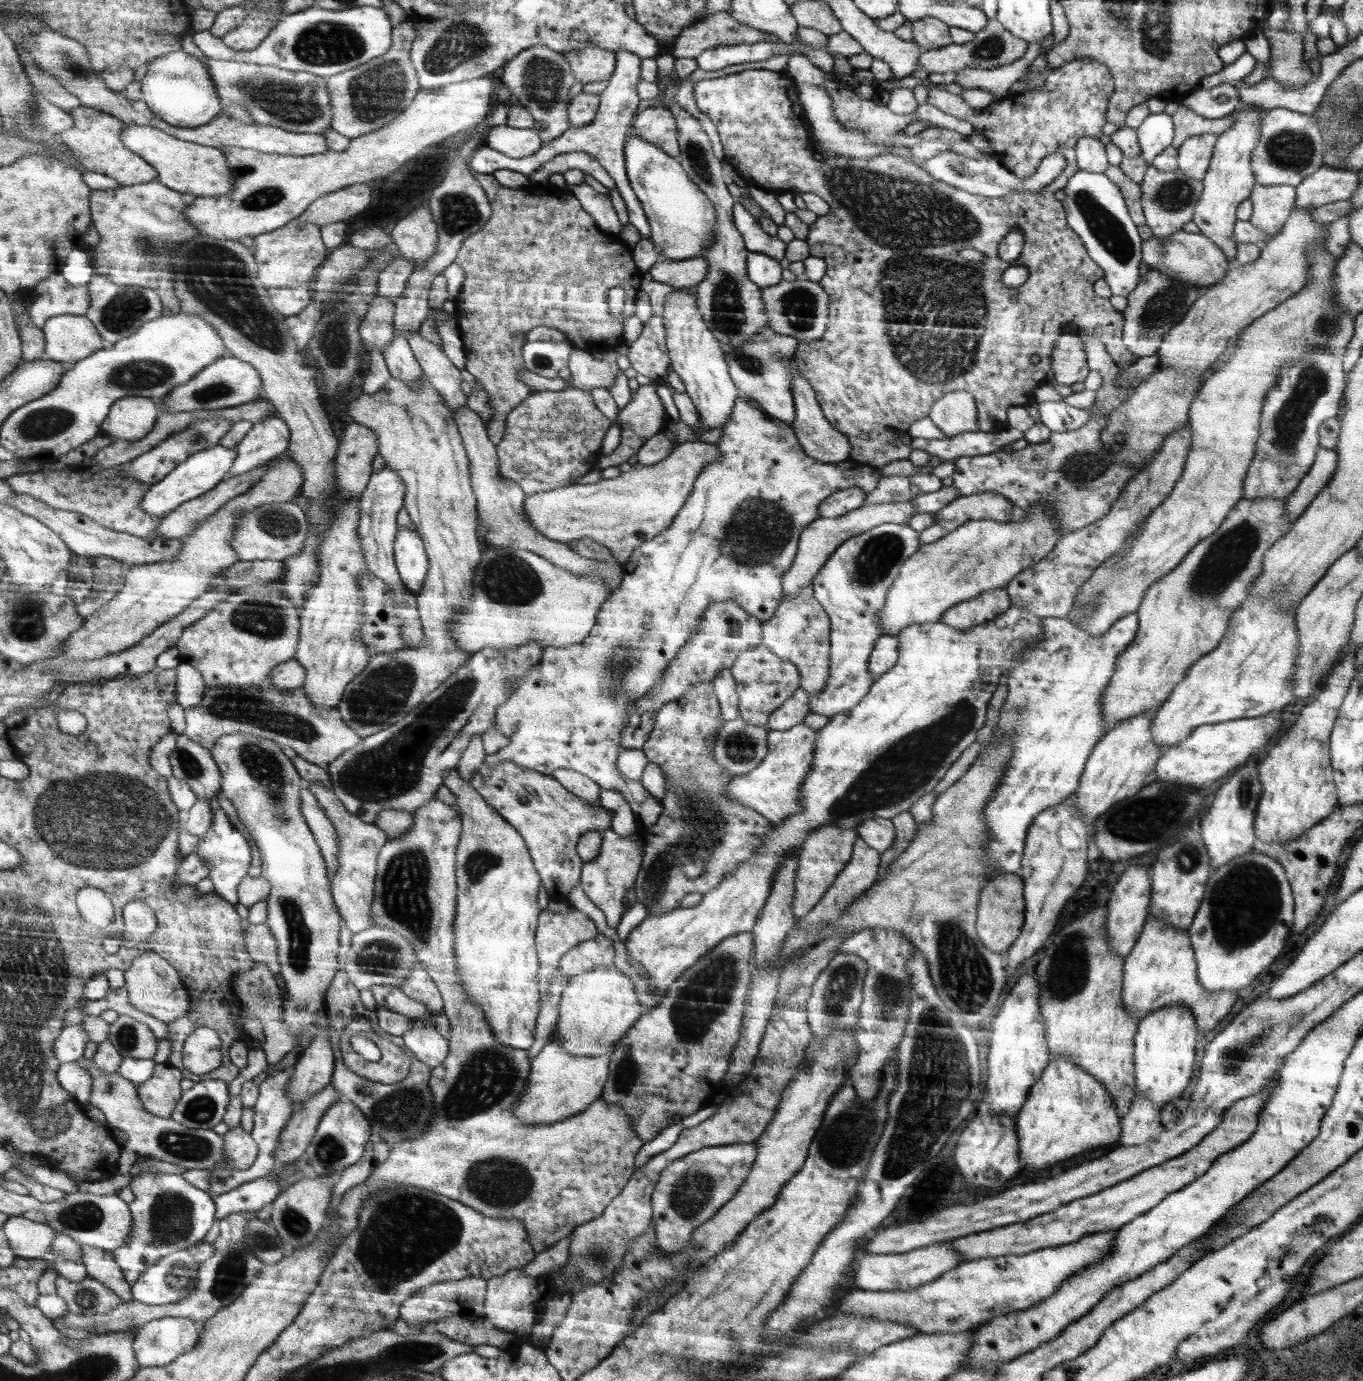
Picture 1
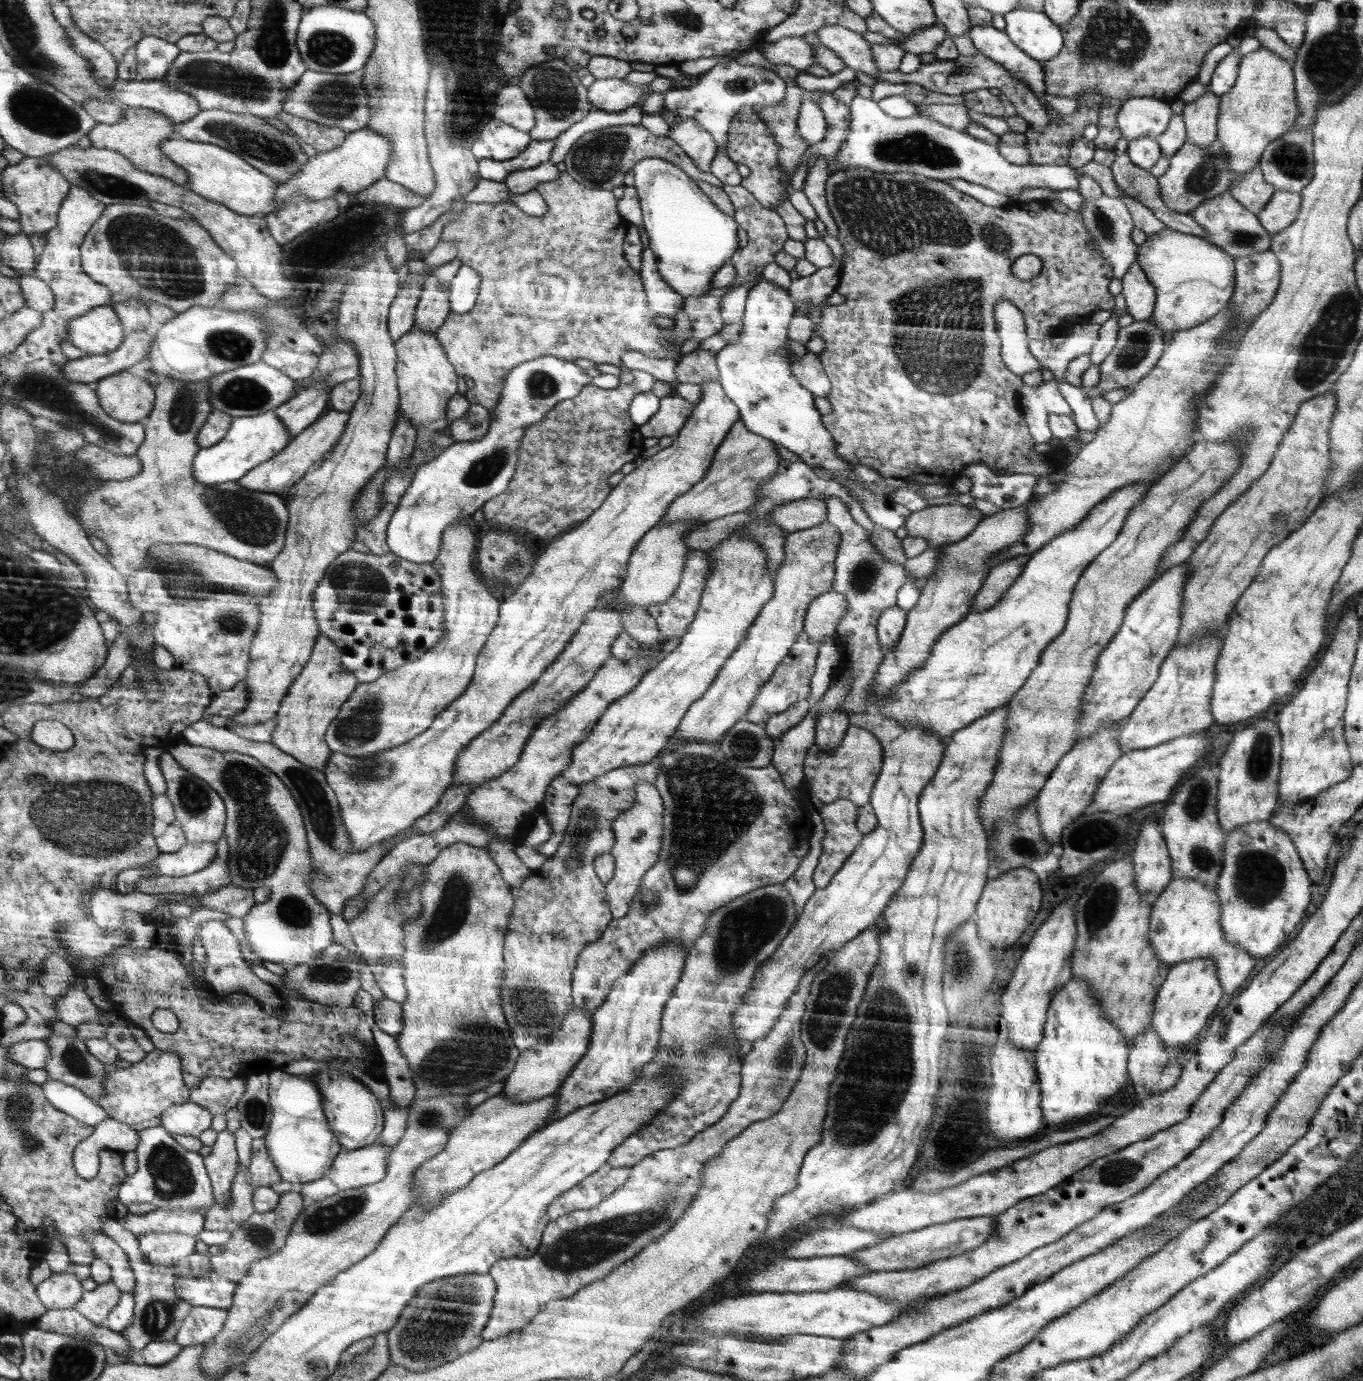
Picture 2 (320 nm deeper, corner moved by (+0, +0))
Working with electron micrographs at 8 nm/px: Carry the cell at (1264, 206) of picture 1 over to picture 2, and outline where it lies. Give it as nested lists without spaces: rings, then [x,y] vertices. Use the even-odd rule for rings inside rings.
[[[1254,167],[1248,174],[1243,174],[1238,183],[1227,191],[1250,212],[1258,214],[1268,204],[1275,188],[1263,177],[1260,167]]]

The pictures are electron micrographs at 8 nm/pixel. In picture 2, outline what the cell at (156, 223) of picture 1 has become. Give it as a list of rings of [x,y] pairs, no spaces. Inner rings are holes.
[[[140,204],[107,205],[103,215],[93,223],[82,245],[83,272],[92,280],[104,284],[111,292],[120,292],[134,299],[156,302],[174,313],[184,313],[190,308],[216,307],[224,293],[236,284],[238,262],[224,253],[208,230],[193,217],[175,218],[157,213],[152,207]]]

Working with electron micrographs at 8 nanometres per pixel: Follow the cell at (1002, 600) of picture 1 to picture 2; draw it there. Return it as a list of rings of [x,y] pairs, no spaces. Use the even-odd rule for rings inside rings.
[[[1031,555],[1016,556],[990,568],[982,588],[976,593],[970,605],[969,612],[982,612],[992,608],[1020,576],[1030,557]]]

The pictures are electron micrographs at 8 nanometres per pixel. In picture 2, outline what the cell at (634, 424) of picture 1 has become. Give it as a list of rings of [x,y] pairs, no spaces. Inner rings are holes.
[[[678,394],[660,398],[658,412],[642,425],[645,438],[675,437],[686,426],[694,410],[695,404],[684,400],[684,397]]]

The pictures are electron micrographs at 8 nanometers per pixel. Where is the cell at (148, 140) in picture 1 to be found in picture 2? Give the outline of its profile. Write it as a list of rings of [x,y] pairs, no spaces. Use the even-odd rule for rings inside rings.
[[[177,135],[165,140],[162,149],[170,160],[187,169],[190,176],[189,188],[192,188],[190,190],[204,198],[222,203],[226,208],[248,216],[265,216],[282,207],[275,202],[275,194],[279,188],[277,181],[248,164],[243,157],[231,150]]]

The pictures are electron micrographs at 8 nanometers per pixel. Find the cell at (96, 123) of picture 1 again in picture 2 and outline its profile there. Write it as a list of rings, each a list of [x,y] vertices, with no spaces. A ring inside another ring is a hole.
[[[126,107],[123,119],[118,124],[97,123],[88,135],[92,146],[123,154],[138,170],[169,178],[179,185],[189,182],[187,169],[163,153],[163,142],[176,136],[176,132],[175,122],[161,112],[149,108]]]

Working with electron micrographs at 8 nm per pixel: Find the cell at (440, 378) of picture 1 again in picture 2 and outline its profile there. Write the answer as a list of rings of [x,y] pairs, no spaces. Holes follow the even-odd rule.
[[[430,275],[423,286],[422,298],[415,311],[415,327],[425,331],[436,333],[436,330],[442,326],[448,314],[451,312],[451,300],[449,297],[449,288],[440,286],[440,282],[433,275]]]

